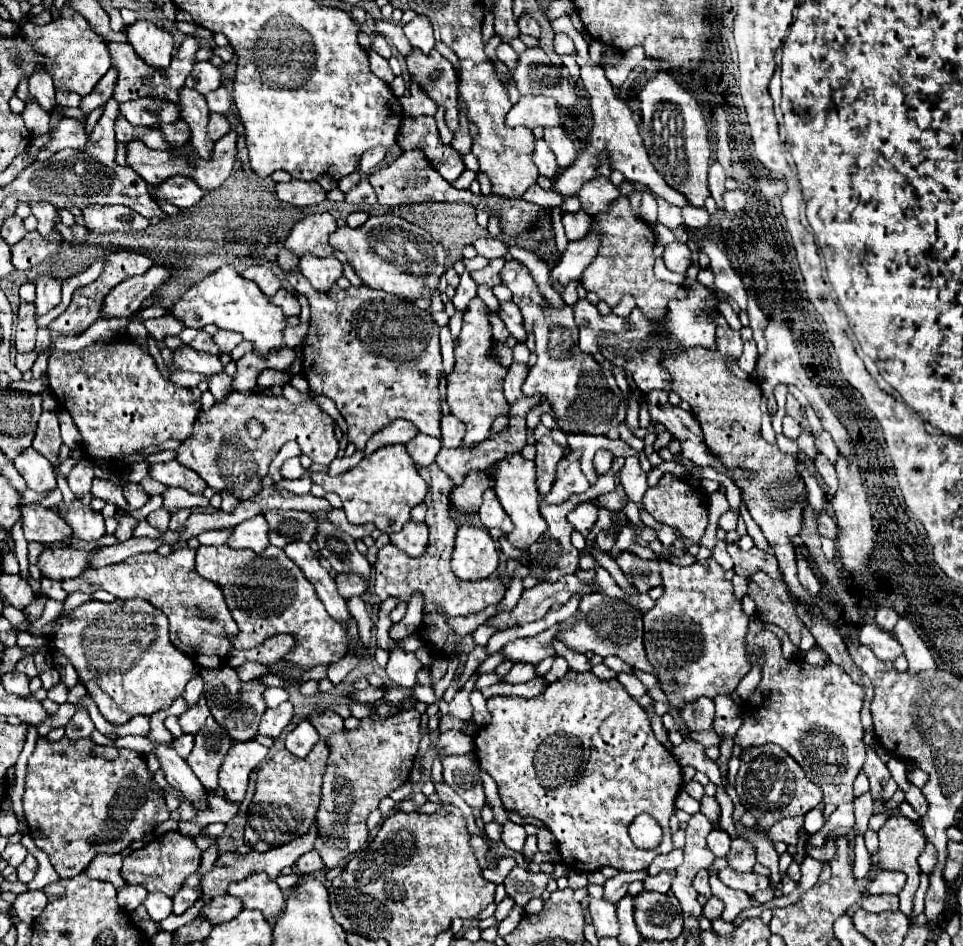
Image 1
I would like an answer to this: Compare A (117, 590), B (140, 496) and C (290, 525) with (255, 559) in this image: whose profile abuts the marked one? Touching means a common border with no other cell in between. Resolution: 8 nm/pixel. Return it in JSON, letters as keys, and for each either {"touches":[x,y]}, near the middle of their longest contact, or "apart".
{"A":{"touches":[222,596]},"B":"apart","C":{"touches":[276,546]}}

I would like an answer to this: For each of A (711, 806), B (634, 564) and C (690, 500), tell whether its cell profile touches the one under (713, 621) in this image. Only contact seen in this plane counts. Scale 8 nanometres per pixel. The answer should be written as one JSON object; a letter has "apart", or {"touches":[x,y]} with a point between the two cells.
{"A":"apart","B":{"touches":[660,572]},"C":"apart"}

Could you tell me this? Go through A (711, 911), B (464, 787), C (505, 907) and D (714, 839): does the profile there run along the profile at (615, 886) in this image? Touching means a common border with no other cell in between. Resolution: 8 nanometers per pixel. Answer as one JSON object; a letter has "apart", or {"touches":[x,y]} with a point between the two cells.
{"A":"apart","B":"apart","C":"apart","D":"apart"}

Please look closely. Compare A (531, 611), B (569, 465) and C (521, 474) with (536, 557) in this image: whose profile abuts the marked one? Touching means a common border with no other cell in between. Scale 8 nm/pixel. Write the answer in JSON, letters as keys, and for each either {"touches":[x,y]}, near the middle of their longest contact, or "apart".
{"A":{"touches":[559,577]},"B":{"touches":[566,499]},"C":{"touches":[545,523]}}

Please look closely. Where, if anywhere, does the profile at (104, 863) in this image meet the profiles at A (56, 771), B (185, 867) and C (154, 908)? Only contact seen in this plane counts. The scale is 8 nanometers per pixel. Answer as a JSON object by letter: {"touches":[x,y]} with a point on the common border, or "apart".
{"A":{"touches":[100,853]},"B":{"touches":[121,874]},"C":"apart"}

